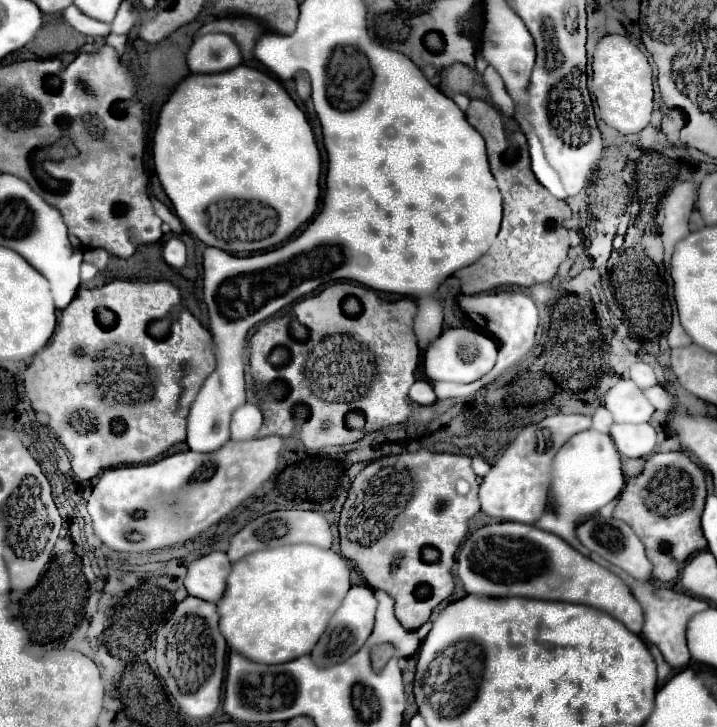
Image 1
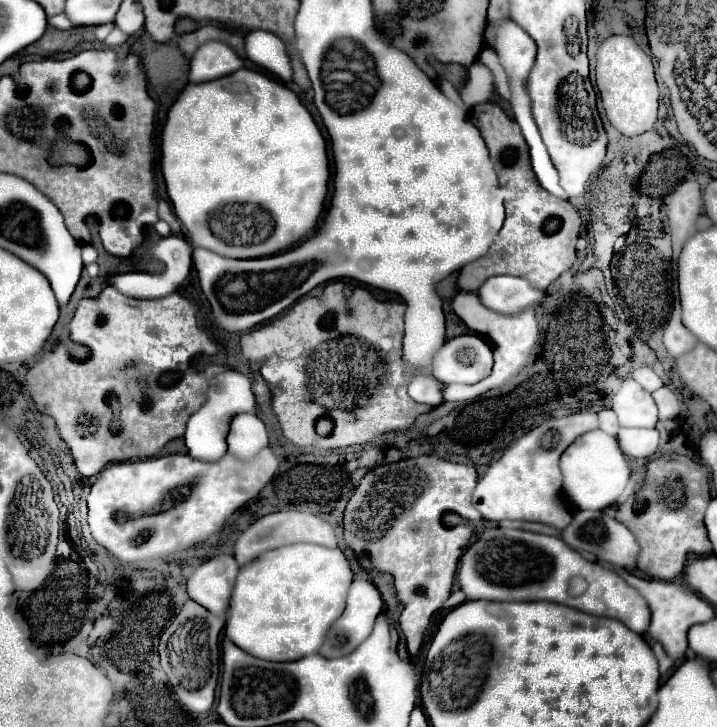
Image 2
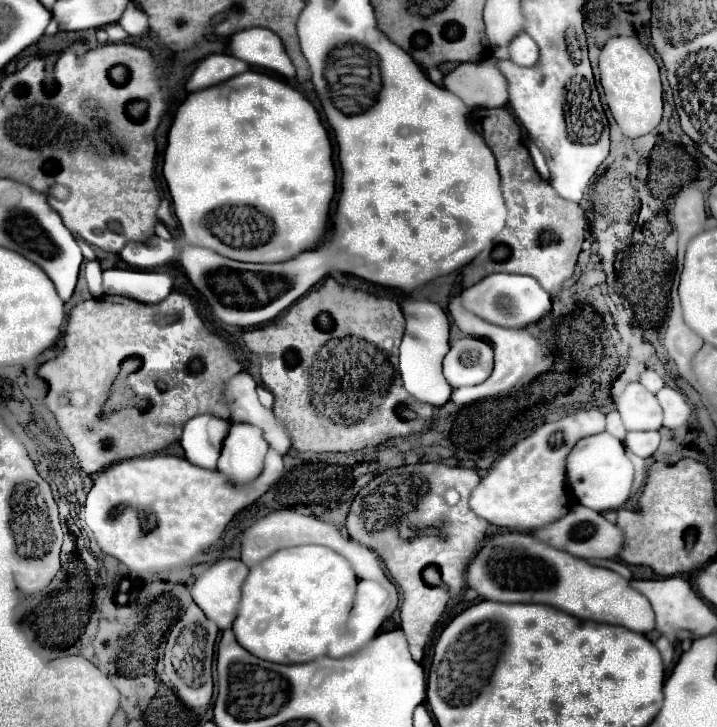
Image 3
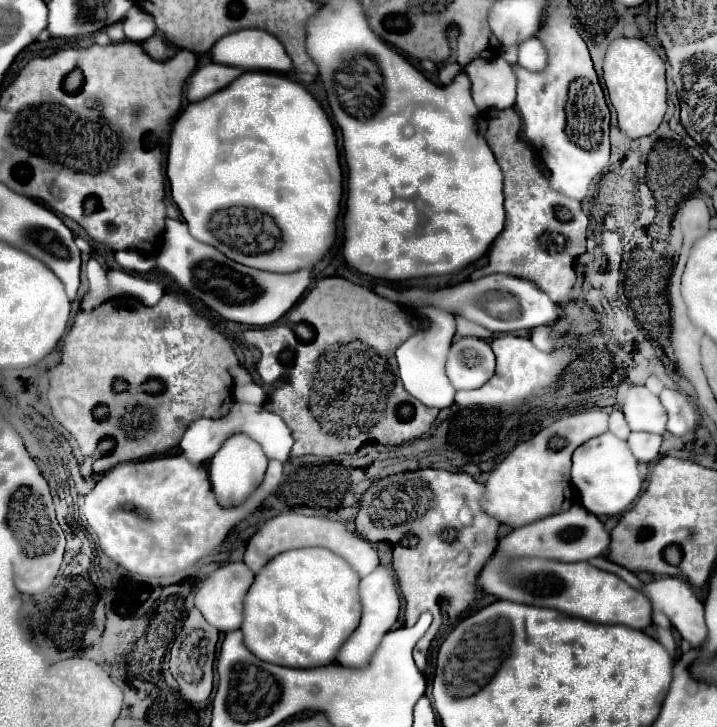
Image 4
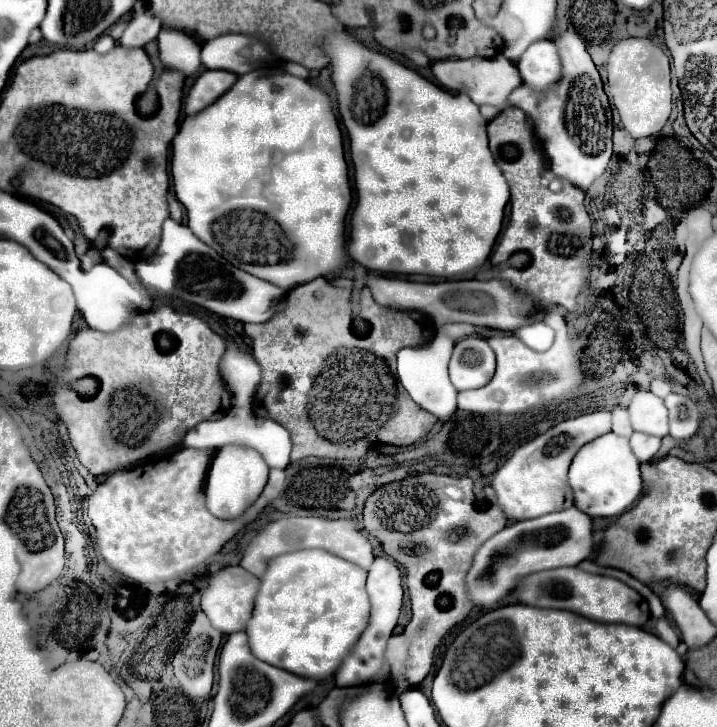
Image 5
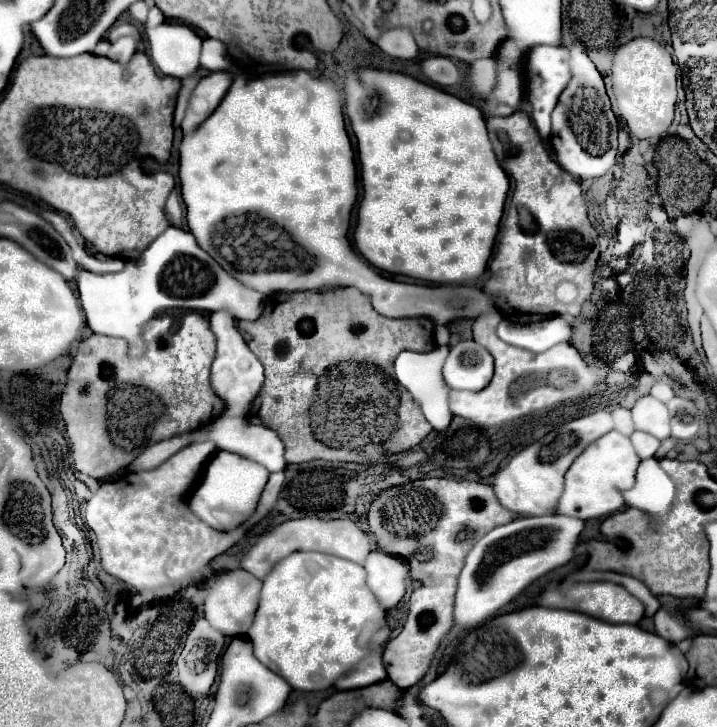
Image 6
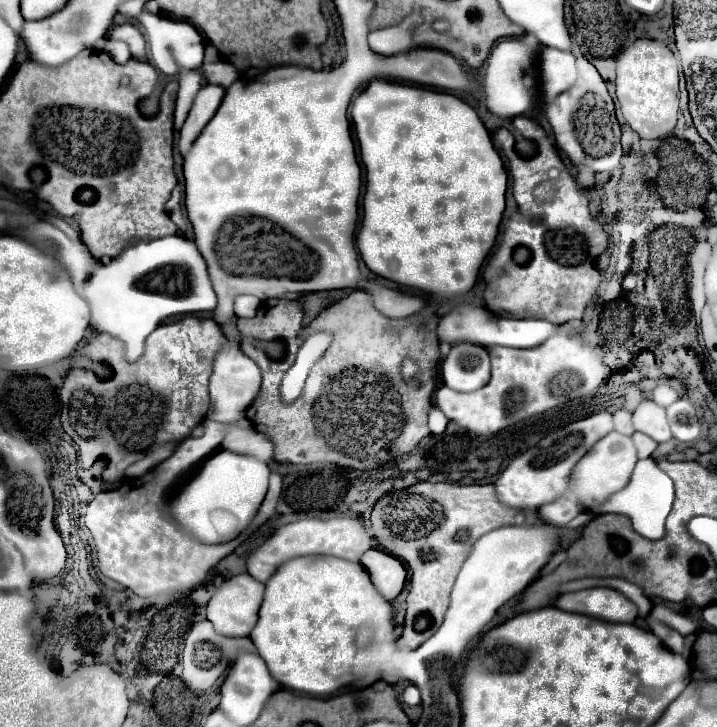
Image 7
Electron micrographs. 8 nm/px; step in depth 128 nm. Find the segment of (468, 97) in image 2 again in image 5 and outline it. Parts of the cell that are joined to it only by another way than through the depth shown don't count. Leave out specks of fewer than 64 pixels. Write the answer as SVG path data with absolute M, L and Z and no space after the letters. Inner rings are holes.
M504 56L486 60L486 58L470 58L470 60L438 60L432 62L432 74L438 84L446 90L466 90L474 104L478 106L496 106L504 110L508 106L508 96L522 84L520 72L514 62L506 60Z

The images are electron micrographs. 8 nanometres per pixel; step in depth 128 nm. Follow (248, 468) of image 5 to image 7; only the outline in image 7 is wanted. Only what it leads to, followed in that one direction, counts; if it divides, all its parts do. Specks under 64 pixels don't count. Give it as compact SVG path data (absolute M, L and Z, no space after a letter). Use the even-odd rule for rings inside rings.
M218 450L200 468L200 472L170 500L170 512L192 536L204 544L220 544L234 540L256 516L266 490L270 468L252 458L228 450Z

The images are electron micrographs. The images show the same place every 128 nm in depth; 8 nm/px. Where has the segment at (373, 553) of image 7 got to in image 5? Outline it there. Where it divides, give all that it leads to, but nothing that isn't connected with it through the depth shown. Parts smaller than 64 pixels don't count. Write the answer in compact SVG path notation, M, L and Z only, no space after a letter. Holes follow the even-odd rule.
M376 558L372 568L368 570L368 580L366 580L366 592L370 596L370 622L366 626L366 630L362 632L362 636L358 638L356 646L352 648L352 652L344 658L342 666L338 668L334 680L336 686L344 688L344 686L358 686L368 682L372 676L378 674L378 670L382 668L382 660L384 660L384 648L388 638L392 636L392 630L398 622L400 616L400 608L402 608L402 572L398 568L398 564L394 560L386 560L386 558Z

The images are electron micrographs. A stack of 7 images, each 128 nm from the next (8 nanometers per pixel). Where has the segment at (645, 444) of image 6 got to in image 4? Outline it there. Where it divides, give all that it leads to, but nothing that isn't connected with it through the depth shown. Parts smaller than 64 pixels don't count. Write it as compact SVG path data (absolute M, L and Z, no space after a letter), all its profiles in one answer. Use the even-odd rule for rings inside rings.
M632 432L628 438L628 446L636 456L636 460L640 462L654 462L660 456L658 454L660 442L662 442L662 436L650 434L650 432Z

